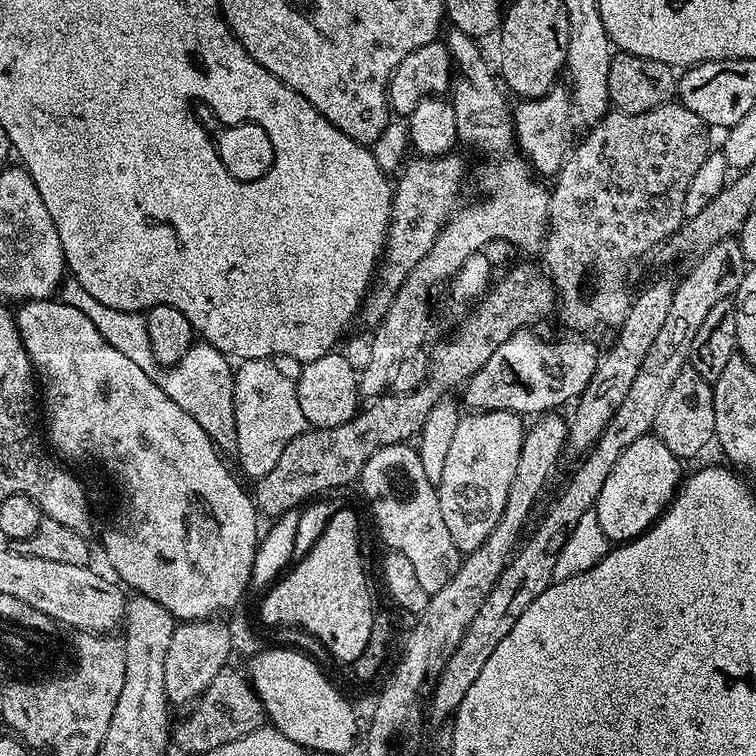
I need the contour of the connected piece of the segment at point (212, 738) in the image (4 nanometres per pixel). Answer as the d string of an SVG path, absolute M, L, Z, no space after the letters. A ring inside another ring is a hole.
M225 666L218 670L218 674L214 674L214 682L210 682L207 691L201 696L196 706L198 708L187 715L181 728L181 739L176 743L179 750L203 754L206 750L234 742L265 727L266 707L260 693L245 673L244 677L238 669L232 667Z

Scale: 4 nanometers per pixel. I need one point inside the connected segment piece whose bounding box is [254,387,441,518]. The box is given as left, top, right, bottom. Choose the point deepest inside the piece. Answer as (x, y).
(319, 459)

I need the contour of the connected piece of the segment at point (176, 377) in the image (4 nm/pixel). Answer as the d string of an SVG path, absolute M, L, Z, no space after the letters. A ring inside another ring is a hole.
M196 342L185 349L172 365L173 368L166 369L158 376L160 389L175 404L182 406L182 410L186 410L186 414L190 414L190 418L202 426L202 430L206 430L213 444L225 457L235 457L238 434L234 426L234 372L229 359L214 346Z

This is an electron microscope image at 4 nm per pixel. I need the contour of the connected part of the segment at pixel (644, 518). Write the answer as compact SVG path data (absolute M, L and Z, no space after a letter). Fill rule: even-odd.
M641 434L632 439L614 462L614 470L610 470L606 482L602 482L602 490L594 498L598 522L609 541L627 542L655 523L681 481L680 467L682 464L678 457L666 450L655 434Z

